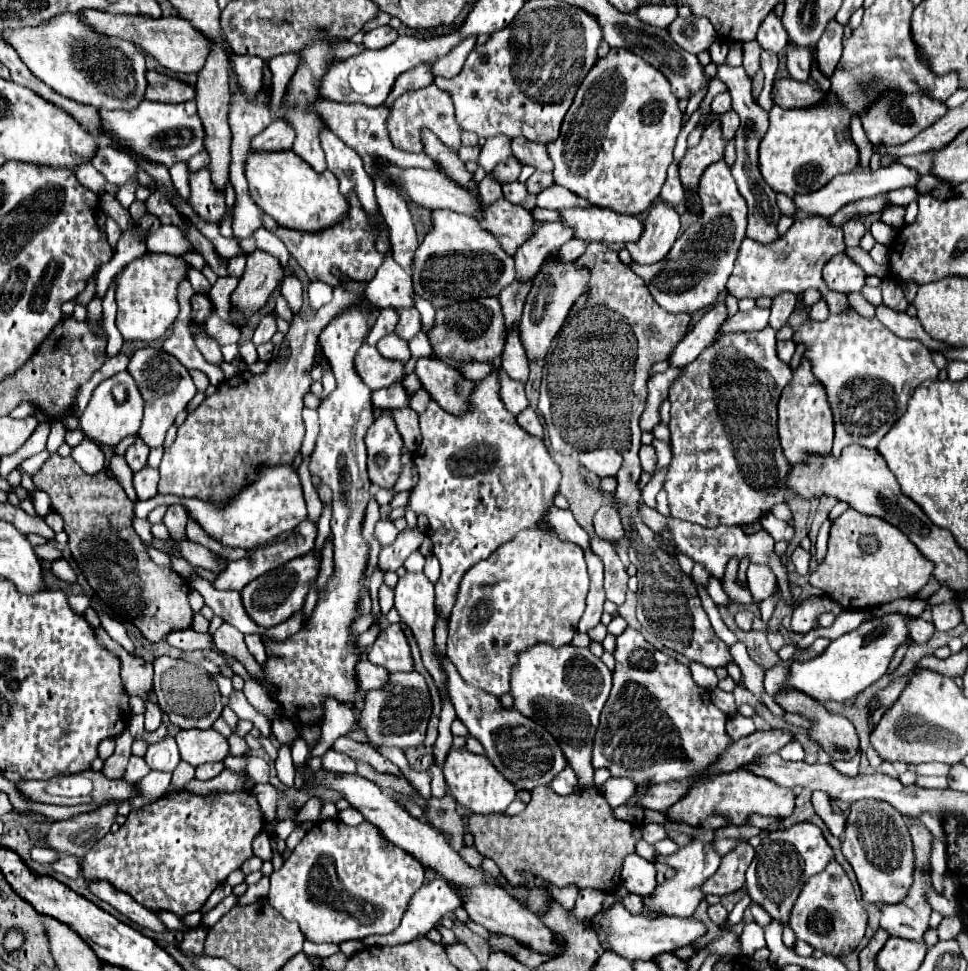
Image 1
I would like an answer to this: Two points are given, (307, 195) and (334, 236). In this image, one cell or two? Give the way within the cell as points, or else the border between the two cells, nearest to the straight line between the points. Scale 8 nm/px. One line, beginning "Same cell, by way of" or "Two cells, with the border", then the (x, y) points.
Two cells, with the border (280, 225), (293, 231), (312, 233), (326, 231), (326, 228), (332, 227), (339, 221), (346, 219), (346, 214), (350, 211), (346, 195)

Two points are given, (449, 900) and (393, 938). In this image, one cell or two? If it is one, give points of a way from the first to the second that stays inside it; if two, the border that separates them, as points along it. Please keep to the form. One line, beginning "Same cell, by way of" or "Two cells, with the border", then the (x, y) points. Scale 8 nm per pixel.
Same cell, by way of (405, 926)

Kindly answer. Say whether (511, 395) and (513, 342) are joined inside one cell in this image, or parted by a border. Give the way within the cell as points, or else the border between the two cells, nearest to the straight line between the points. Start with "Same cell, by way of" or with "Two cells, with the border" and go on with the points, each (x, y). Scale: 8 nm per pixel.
Two cells, with the border (499, 368), (503, 368), (503, 371), (511, 379), (525, 384)

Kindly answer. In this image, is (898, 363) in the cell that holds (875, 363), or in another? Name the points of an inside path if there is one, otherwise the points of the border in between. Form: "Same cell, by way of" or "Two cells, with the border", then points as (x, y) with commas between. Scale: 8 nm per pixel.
Same cell, by way of (887, 365)

